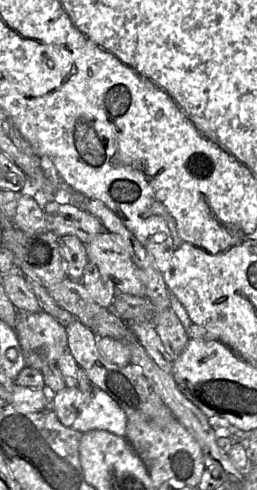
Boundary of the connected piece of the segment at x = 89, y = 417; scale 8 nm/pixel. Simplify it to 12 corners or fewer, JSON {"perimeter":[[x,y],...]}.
{"perimeter":[[92,387],[71,428],[124,437],[128,418],[117,402]]}

